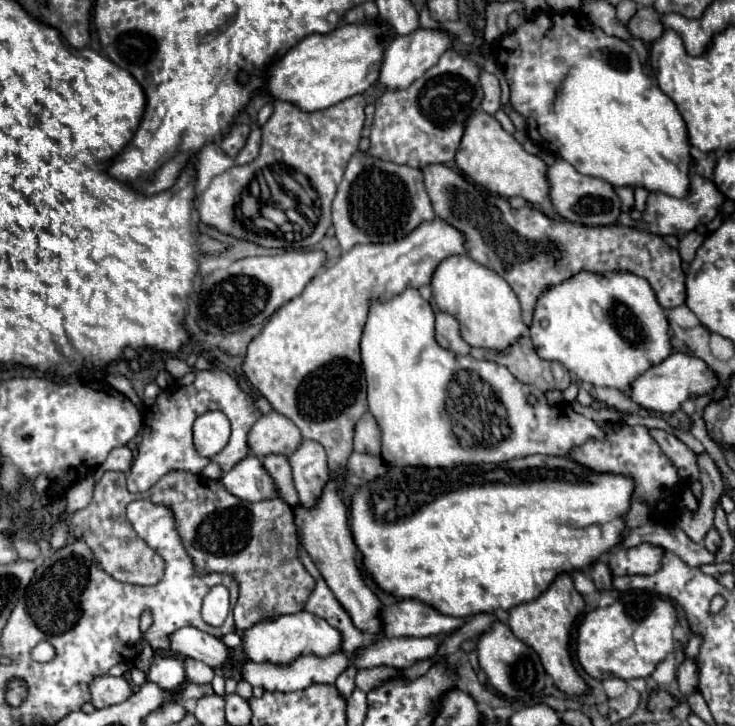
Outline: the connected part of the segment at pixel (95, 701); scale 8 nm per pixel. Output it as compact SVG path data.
M111 674L95 676L89 684L91 704L95 708L107 708L111 704L119 704L131 696L131 688L125 678L115 678Z

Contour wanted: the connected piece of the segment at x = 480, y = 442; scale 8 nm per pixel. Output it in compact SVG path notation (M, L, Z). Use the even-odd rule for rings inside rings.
M407 286L389 302L371 300L361 338L361 360L367 378L369 410L383 430L381 456L393 466L453 468L455 464L505 462L529 454L565 456L571 446L581 446L591 438L605 436L603 424L593 420L587 422L587 418L577 414L569 402L549 404L541 390L519 382L505 366L489 360L479 362L473 356L455 356L453 352L439 348L435 342L435 314L431 304L421 298L413 286ZM529 394L535 394L539 400L535 408L527 404Z

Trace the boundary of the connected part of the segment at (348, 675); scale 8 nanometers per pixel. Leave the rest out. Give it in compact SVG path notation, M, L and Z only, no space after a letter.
M347 668L347 672L343 672L339 678L337 678L337 682L335 682L335 688L347 698L351 692L353 692L353 688L355 688L355 668Z

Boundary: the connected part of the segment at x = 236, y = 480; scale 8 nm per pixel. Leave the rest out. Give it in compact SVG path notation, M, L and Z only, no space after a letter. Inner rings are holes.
M245 456L241 462L237 462L229 472L223 474L221 484L227 488L227 492L247 502L259 502L277 496L273 480L267 476L257 456Z

